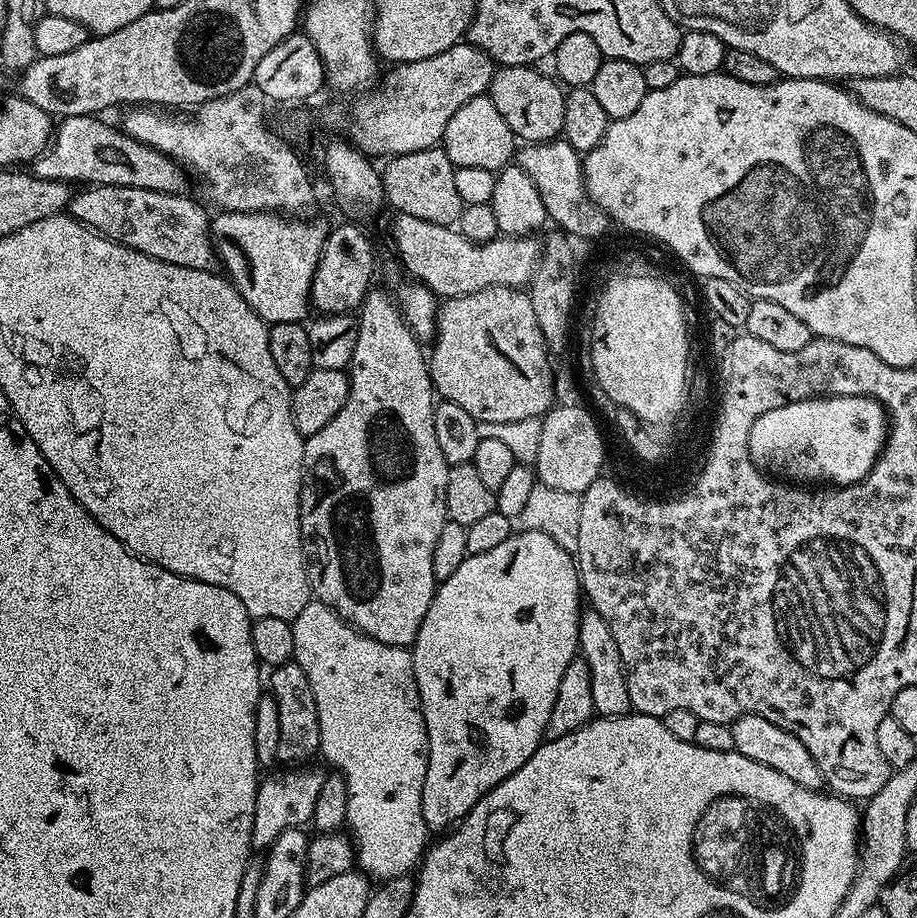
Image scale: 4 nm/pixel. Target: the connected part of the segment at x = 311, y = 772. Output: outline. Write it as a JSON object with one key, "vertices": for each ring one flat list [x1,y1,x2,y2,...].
{"vertices":[[314,765,284,768,282,772,273,771,259,781,256,787,254,826,251,832,252,847,255,851,265,851,278,838,278,834,288,829,303,827,311,821,315,799,318,798,328,775,325,769]]}

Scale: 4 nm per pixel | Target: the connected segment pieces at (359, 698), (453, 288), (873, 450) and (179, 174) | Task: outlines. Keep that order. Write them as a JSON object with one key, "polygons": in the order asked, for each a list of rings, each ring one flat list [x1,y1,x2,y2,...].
{"polygons":[[[319,598,309,599,308,604,302,606,302,614,290,623,294,630,292,660,306,673,314,694,314,706,318,706,319,755,325,756,346,782,346,828,354,837,355,863,359,871,380,882,409,875,430,844,430,829,426,826,426,818,422,818,422,786,428,773,428,735,418,682,414,678,412,653,407,647,370,638]],[[410,214,393,215,392,244,400,255,400,264,407,275,419,280,437,297,465,296,490,286,510,286,523,289,532,279,542,251,532,236,505,236,488,240,484,244,463,236,455,227,434,222,422,222,422,218,410,218]],[[813,396,811,400,791,400,786,406,778,406,778,410,766,410,766,414,762,414,750,426,750,430,748,431,748,449,750,450,750,458,753,464,773,477,783,477,782,474,785,472,789,476,785,477,792,482,820,480,816,482,827,482,832,486,843,486,846,484,856,484,866,478,866,474,876,465,876,461,880,459,880,452,884,448,888,429,888,417,884,411,884,405,870,399,868,396]],[[93,114,90,116,65,116,55,125,51,144,36,160,31,161,30,171,38,178,63,180,69,186,130,186,142,190,158,190,159,192,183,193,190,181,190,176,181,165,166,154,130,138,119,127,107,124,104,118]]]}

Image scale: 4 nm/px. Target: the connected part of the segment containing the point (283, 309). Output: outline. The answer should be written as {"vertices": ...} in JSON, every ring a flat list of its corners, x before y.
{"vertices":[[223,210,217,211,210,220,210,235,212,237,212,247,216,249,216,254,219,263,224,264,223,271,226,273,227,279,232,281,232,284,240,291,242,298,250,306,250,310,254,310,254,314,258,314,258,318,262,318,265,325,271,326,278,322,294,322,301,323,305,318,304,315,310,312,310,297,312,294,312,280,316,277,316,271,320,265,320,255,324,249,324,240,329,234,327,227,323,228,316,220,300,220,304,218,289,218,284,214,277,214,275,212,225,212]]}

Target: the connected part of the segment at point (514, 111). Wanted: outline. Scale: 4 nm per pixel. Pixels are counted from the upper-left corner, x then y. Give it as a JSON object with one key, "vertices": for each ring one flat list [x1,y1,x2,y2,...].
{"vertices":[[526,64,497,67,492,74,492,85,486,93,494,106,498,106,498,114,502,114,517,141,524,144,544,144,547,140,557,139,562,133,565,89,549,73,548,77,538,69]]}

